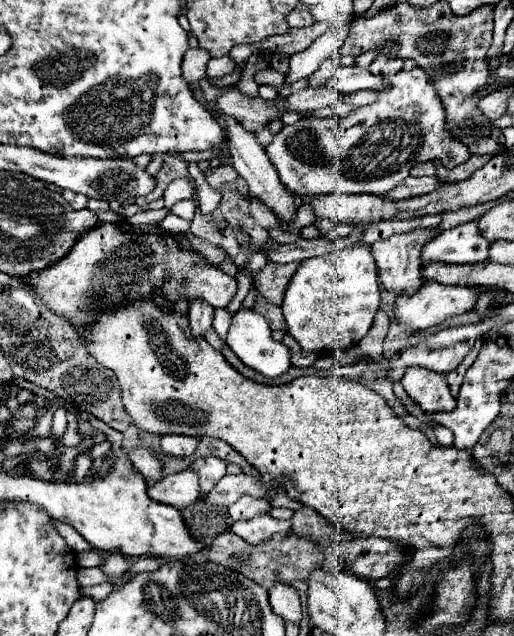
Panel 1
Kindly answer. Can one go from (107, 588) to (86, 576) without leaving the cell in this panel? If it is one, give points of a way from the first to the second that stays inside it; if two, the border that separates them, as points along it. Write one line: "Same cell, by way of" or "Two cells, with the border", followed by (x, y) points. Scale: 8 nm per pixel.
Two cells, with the border (81, 587), (92, 587), (108, 581)

